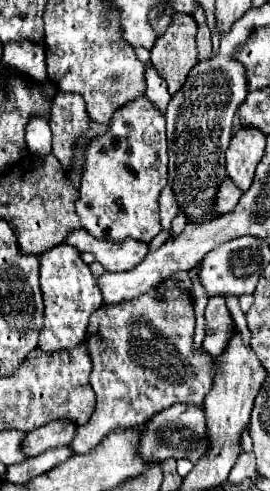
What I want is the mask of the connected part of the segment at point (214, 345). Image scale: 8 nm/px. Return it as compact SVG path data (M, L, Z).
M211 296L205 308L205 320L207 320L207 336L203 340L203 348L211 356L221 356L223 348L227 348L231 336L237 334L233 316L227 308L227 302L223 296Z

